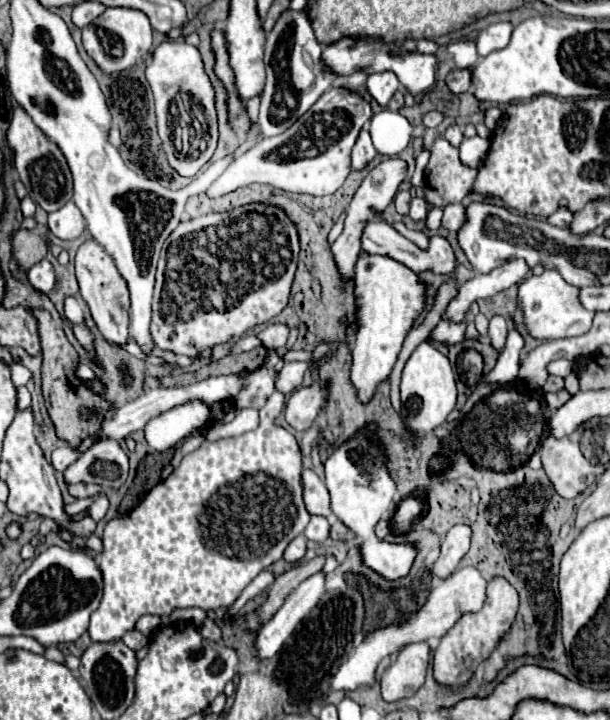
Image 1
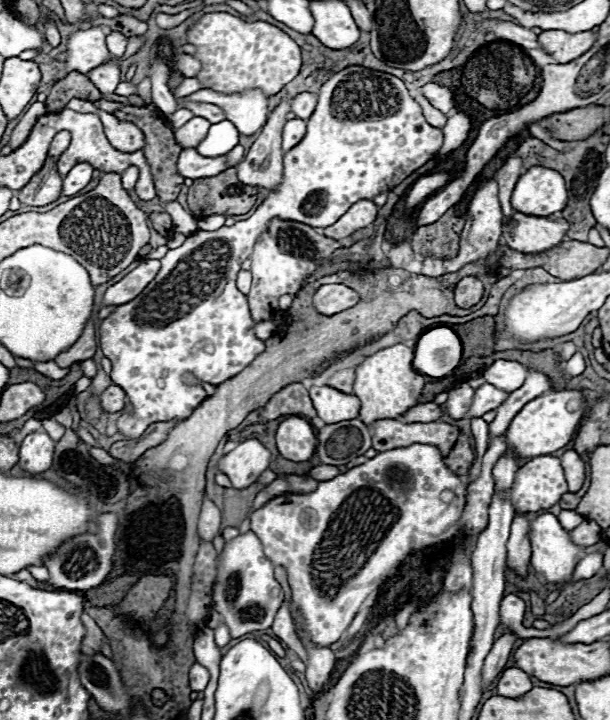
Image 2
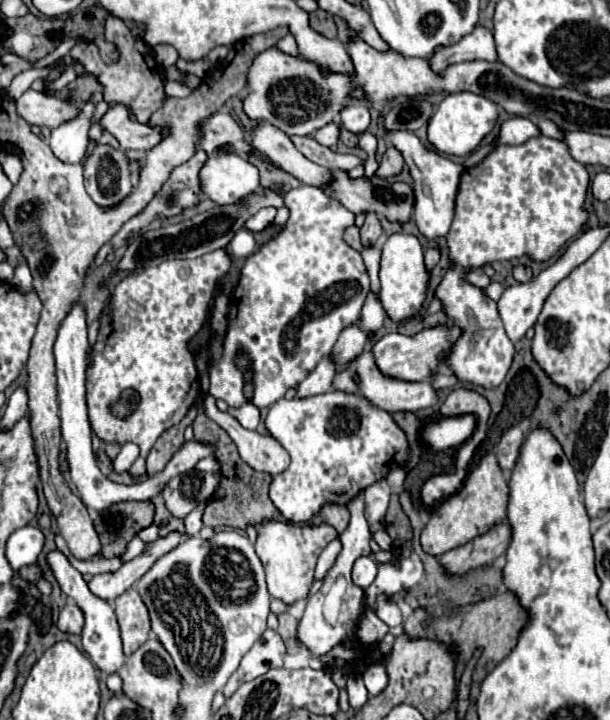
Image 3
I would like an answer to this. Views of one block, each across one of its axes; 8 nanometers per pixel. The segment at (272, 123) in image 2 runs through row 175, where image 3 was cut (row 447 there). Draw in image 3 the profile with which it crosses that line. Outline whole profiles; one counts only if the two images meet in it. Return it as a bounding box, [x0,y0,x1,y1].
[204,394,290,476]

